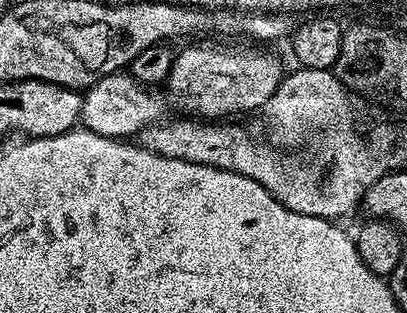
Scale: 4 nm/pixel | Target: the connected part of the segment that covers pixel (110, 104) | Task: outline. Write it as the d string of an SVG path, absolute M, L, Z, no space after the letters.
M120 71L113 75L105 75L105 79L101 79L83 93L79 120L82 128L102 137L129 139L139 134L145 127L160 124L164 120L166 104L168 105L168 102L162 92L142 85L130 72Z

